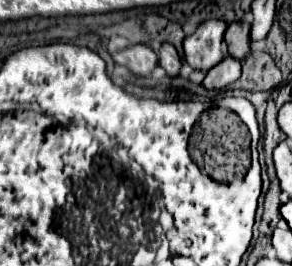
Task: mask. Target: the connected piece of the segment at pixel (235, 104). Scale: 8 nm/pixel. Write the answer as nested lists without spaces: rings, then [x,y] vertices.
[[[225,97],[223,99],[223,107],[231,109],[233,113],[237,113],[239,117],[245,117],[247,127],[251,127],[251,151],[257,151],[257,143],[259,143],[259,127],[255,121],[255,107],[251,105],[251,101],[247,101],[243,97]]]

